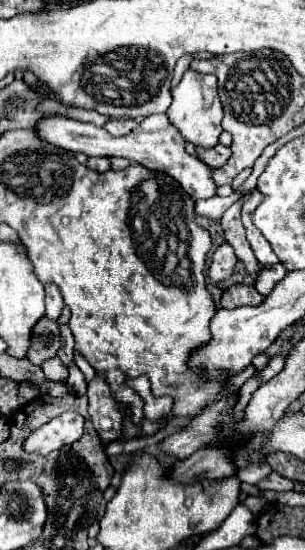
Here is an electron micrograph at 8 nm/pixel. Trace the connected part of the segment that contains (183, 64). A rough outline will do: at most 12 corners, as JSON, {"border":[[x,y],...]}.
{"border":[[182,56],[174,68],[172,86],[180,82],[180,76],[190,68],[192,56]]}

